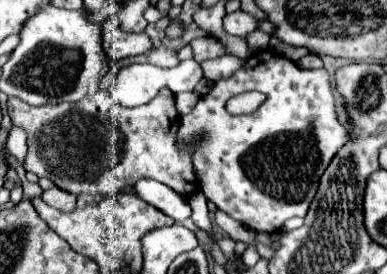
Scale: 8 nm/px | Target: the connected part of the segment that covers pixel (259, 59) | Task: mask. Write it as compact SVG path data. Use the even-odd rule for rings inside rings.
M272 50L250 56L236 76L214 82L212 90L200 98L194 110L182 116L182 124L178 128L178 142L184 146L194 144L192 164L200 182L200 190L206 194L206 198L240 224L268 234L278 232L292 216L306 216L308 206L316 194L318 180L324 174L328 160L332 160L344 140L348 140L348 128L340 124L336 116L334 90L328 72L324 68L302 70L288 58L272 54ZM250 90L266 94L266 100L260 104L260 108L252 114L228 114L226 100Z

